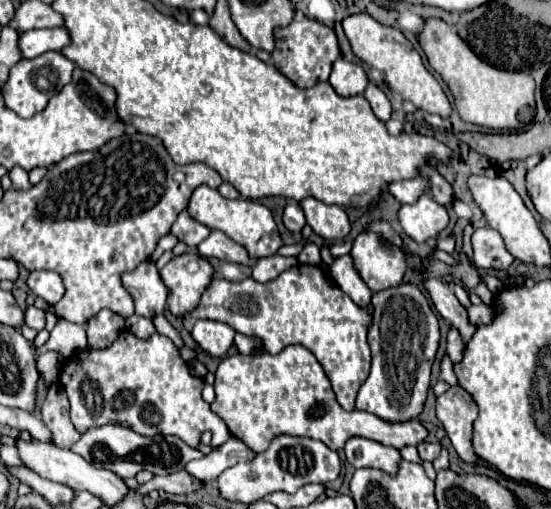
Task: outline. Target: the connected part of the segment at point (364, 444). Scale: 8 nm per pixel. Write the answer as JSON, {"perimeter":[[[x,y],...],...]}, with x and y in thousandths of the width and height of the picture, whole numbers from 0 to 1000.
{"perimeter":[[[633,861],[626,872],[626,900],[633,900],[644,919],[688,919],[710,935],[721,927],[721,912],[728,908],[721,880],[666,861]]]}

